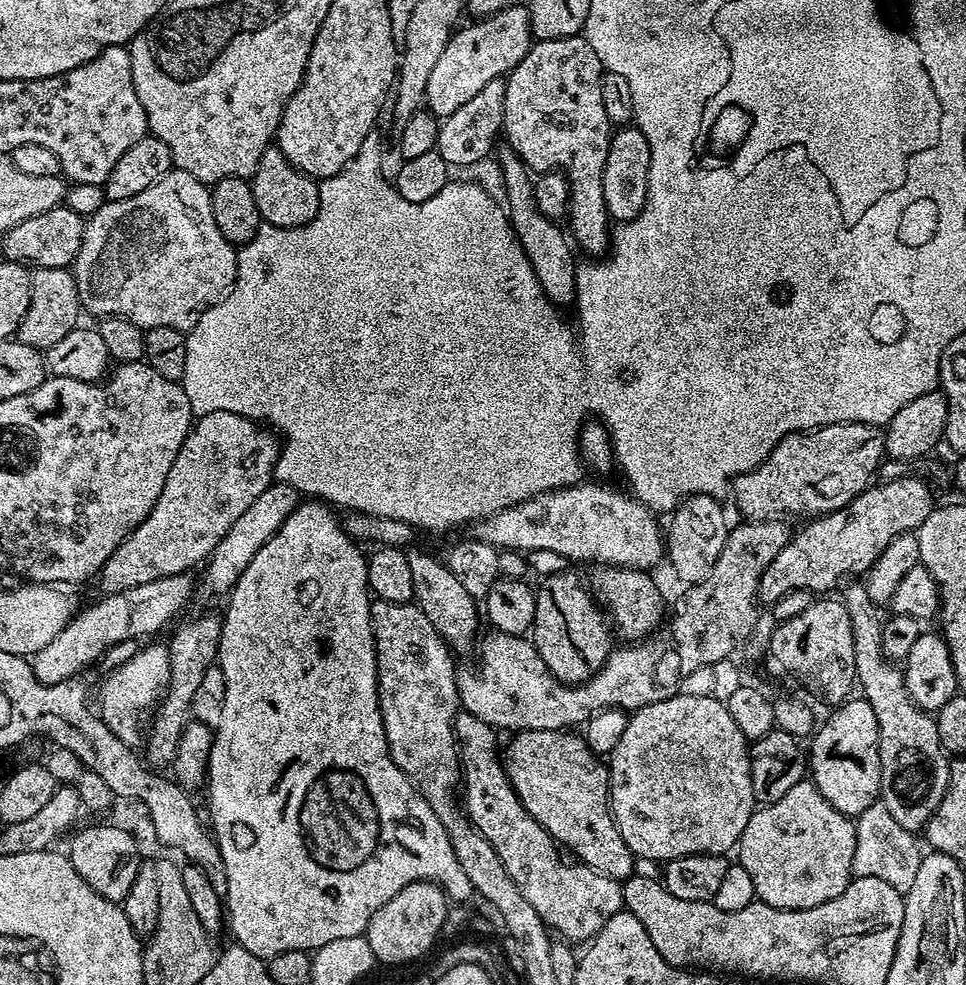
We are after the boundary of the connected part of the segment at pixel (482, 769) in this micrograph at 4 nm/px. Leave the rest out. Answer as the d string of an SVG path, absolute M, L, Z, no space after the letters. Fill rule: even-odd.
M463 710L457 711L454 723L462 773L462 807L468 821L494 846L494 854L506 866L506 874L514 878L514 886L526 894L526 902L538 910L538 918L549 930L565 942L591 941L624 908L623 883L598 874L585 864L567 864L560 857L556 841L522 806L508 781L501 749L496 749L497 729Z

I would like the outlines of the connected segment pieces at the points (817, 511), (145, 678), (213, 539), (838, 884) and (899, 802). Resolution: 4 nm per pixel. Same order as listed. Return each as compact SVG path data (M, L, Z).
M875 423L824 424L821 428L792 432L782 438L757 468L732 481L730 492L731 495L736 495L736 504L744 515L741 517L748 520L775 520L789 518L788 516L815 518L846 506L858 494L865 492L873 483L885 456L884 434Z
M167 643L152 644L149 648L141 647L125 664L111 669L107 674L109 676L100 688L98 715L124 744L136 746L140 740L140 719L144 712L151 713L168 691L170 658Z
M211 412L199 417L193 423L188 437L182 442L182 450L178 450L178 458L174 458L170 474L166 474L166 486L162 486L162 494L158 494L154 510L150 510L148 517L120 543L118 550L114 550L114 554L100 569L99 591L104 594L120 592L123 588L142 586L144 582L154 582L158 578L193 569L194 564L203 565L218 546L218 542L222 542L230 526L234 526L234 522L238 522L238 518L246 514L250 502L254 502L254 498L258 498L258 494L262 494L262 490L266 490L273 483L281 445L277 437L272 437L271 434L273 435L267 427L249 420L247 416Z
M805 778L798 782L798 786L790 786L790 791L778 798L778 802L765 804L753 811L738 845L738 863L744 867L746 874L750 874L759 903L768 904L771 908L822 906L822 902L830 902L830 898L838 898L838 894L842 894L842 890L846 890L848 883L854 879L855 834L853 817L843 816L834 810L811 779Z
M848 582L843 585L844 596L842 602L846 606L846 614L850 614L850 626L854 630L854 666L856 667L855 683L861 688L862 699L870 702L874 709L874 718L878 718L878 758L880 759L880 798L890 815L902 826L903 830L913 834L923 833L928 819L938 810L938 802L948 789L948 770L950 767L949 757L946 755L942 742L938 738L938 726L933 713L923 712L920 707L910 698L906 690L903 671L893 661L887 659L884 654L882 642L881 609L866 594L864 584L860 582Z

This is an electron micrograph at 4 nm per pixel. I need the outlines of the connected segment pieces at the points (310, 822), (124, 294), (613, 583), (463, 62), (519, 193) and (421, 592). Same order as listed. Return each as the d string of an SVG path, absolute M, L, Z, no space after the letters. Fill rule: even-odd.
M324 502L297 504L283 526L261 546L258 554L254 554L250 566L240 572L236 585L227 597L228 609L222 612L218 665L225 672L225 694L220 704L222 706L218 708L220 721L214 724L208 759L208 816L212 819L210 828L225 862L228 879L226 924L230 932L232 928L231 939L265 962L274 954L282 954L286 950L311 953L338 938L365 935L370 918L374 918L374 914L382 910L382 906L386 906L386 902L390 902L398 890L410 886L410 882L431 880L443 888L452 902L468 902L464 900L471 901L474 896L470 878L466 878L462 866L458 866L454 846L450 846L450 838L442 822L438 822L438 816L434 810L430 810L430 802L422 798L411 778L398 770L388 753L378 698L376 639L372 633L373 597L368 591L368 562L365 553L360 553L361 545L348 535L331 511L335 512Z
M173 167L161 180L154 182L134 198L108 200L84 225L82 246L70 271L78 286L81 309L95 318L118 316L142 329L154 326L174 326L187 334L202 318L207 308L228 295L236 281L237 249L218 230L214 222L212 193L194 174Z
M601 564L593 567L592 577L587 577L586 584L597 605L606 610L611 623L620 627L625 641L639 642L653 635L656 627L661 627L666 616L664 596L660 588L651 580L647 571L638 568L619 568L613 564Z
M524 6L507 8L496 12L491 18L480 18L476 24L457 27L448 39L446 50L442 50L434 71L430 74L430 82L426 82L424 98L427 111L437 118L454 114L458 106L466 106L486 82L494 82L507 77L515 70L518 62L526 58L531 50L534 37L528 24L528 9Z
M507 146L501 147L499 152L500 180L504 183L504 196L508 199L506 211L512 229L516 231L516 237L520 239L522 250L534 270L542 290L548 295L548 299L557 306L571 305L576 299L576 266L578 263L577 257L572 257L573 245L570 243L565 229L557 221L546 218L546 214L542 214L536 201L533 173L522 162L522 158L518 158L515 150Z
M416 546L407 549L410 575L414 578L414 603L430 618L434 630L444 639L449 649L468 648L477 639L476 631L482 624L478 600L466 592L465 586L451 573L447 563L428 552L419 552ZM477 612L477 613L476 613ZM476 636L476 637L475 637Z

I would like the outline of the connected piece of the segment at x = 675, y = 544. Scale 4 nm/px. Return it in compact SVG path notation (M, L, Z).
M688 496L681 500L671 513L672 521L666 524L666 560L672 563L676 576L685 580L685 585L701 584L714 570L714 562L718 562L718 554L722 554L722 546L730 531L730 523L724 517L724 508L715 496Z

